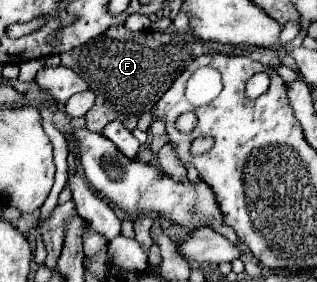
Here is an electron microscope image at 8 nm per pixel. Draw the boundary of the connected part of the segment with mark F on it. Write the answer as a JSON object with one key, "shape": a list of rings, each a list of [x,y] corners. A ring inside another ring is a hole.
{"shape":[[[111,26],[105,36],[97,36],[95,40],[89,40],[83,46],[63,52],[61,64],[71,68],[73,72],[77,72],[79,76],[83,76],[83,80],[87,80],[87,84],[91,86],[89,90],[95,92],[95,96],[97,96],[95,106],[85,114],[87,128],[91,132],[101,132],[105,128],[105,124],[109,124],[113,120],[123,122],[123,126],[127,130],[135,130],[139,116],[153,110],[153,106],[163,96],[163,92],[167,92],[167,88],[173,84],[175,76],[179,76],[179,72],[183,72],[183,68],[187,68],[187,64],[191,64],[191,60],[195,60],[199,54],[247,54],[249,58],[253,58],[265,66],[271,66],[271,68],[281,66],[277,52],[271,48],[243,48],[243,46],[233,46],[233,44],[203,42],[201,38],[195,38],[189,32],[157,32],[157,30],[131,32],[125,26]]]}

